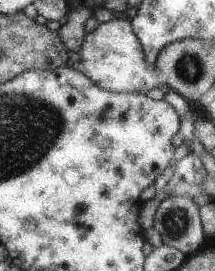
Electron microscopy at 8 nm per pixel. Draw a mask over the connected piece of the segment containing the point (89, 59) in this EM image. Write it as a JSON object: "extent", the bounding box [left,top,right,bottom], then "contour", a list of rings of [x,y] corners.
{"extent":[79,18,166,93],"contour":[[[114,18],[104,22],[87,34],[83,49],[79,52],[79,68],[97,83],[101,89],[113,93],[149,93],[166,82],[156,64],[147,61],[145,48],[129,20]]]}

